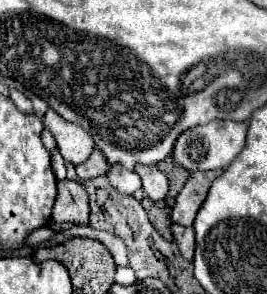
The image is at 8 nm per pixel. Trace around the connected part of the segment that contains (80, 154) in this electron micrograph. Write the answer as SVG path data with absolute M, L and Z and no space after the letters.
M48 108L44 116L44 126L54 134L58 150L66 162L72 162L74 166L78 166L88 160L88 156L94 150L94 140L88 136L88 132L84 132L84 128L64 120L52 108Z

